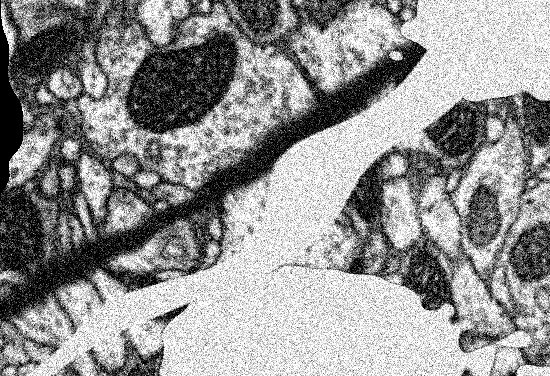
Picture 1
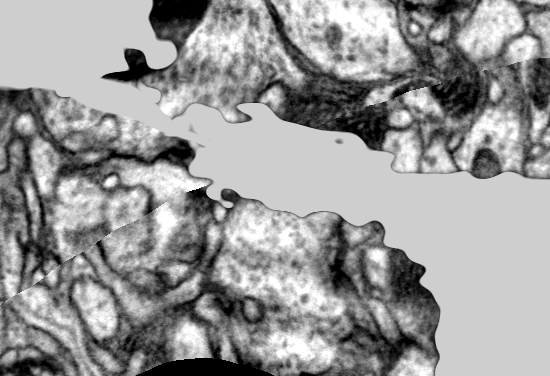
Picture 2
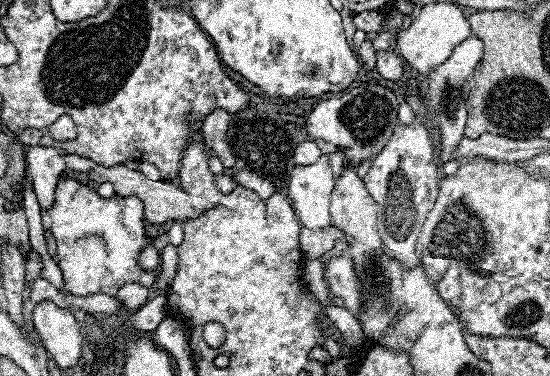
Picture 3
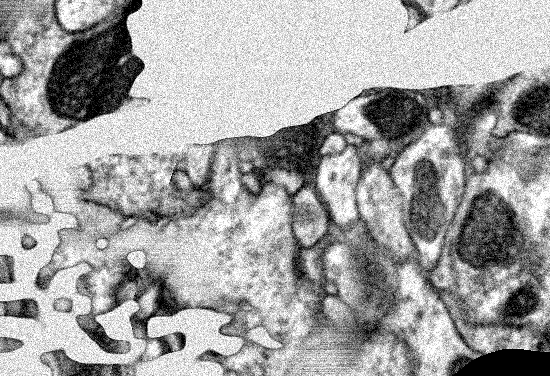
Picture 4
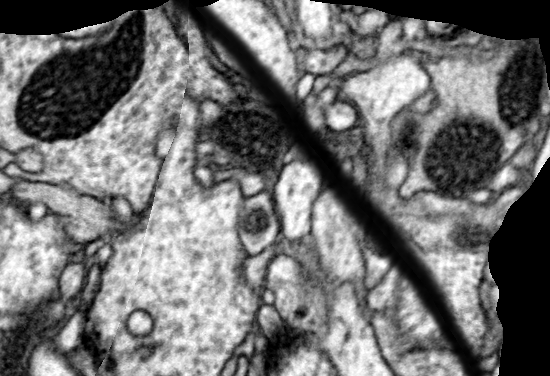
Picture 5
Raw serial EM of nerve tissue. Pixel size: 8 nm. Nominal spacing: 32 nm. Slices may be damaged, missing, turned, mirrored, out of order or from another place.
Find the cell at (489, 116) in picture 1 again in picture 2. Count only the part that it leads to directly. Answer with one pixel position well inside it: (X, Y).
(496, 89)

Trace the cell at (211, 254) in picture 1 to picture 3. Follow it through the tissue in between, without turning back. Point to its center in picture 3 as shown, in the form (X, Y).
(170, 262)

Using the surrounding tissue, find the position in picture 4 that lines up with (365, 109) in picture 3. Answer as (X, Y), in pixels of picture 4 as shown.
(394, 107)

